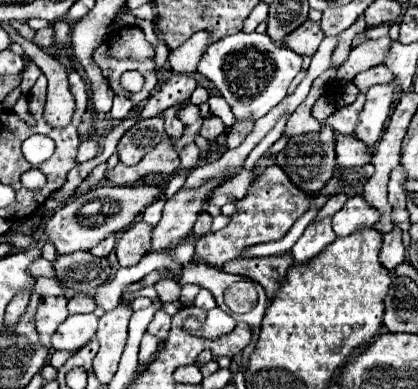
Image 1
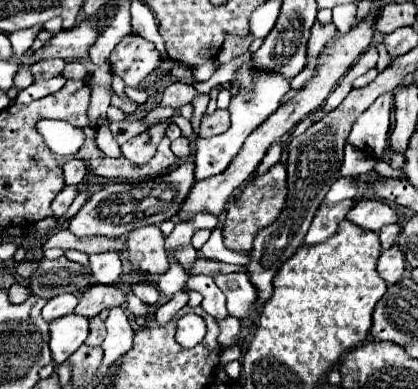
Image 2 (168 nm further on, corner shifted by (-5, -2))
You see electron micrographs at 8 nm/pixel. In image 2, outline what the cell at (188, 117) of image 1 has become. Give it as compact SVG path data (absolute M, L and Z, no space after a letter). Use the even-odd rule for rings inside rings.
M161 128L161 130L147 130L145 134L139 134L133 140L125 142L121 146L121 152L123 152L123 156L129 162L145 164L145 162L149 162L155 156L157 144L161 142L163 136L165 136L165 128Z

